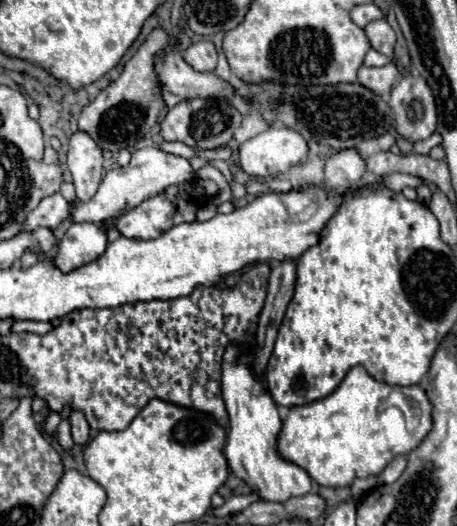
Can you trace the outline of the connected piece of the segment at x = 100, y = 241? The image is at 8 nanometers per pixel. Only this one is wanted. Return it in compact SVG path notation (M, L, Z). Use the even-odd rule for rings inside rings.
M74 223L58 243L54 265L62 273L70 273L86 263L96 261L104 253L106 243L106 233L98 225Z

